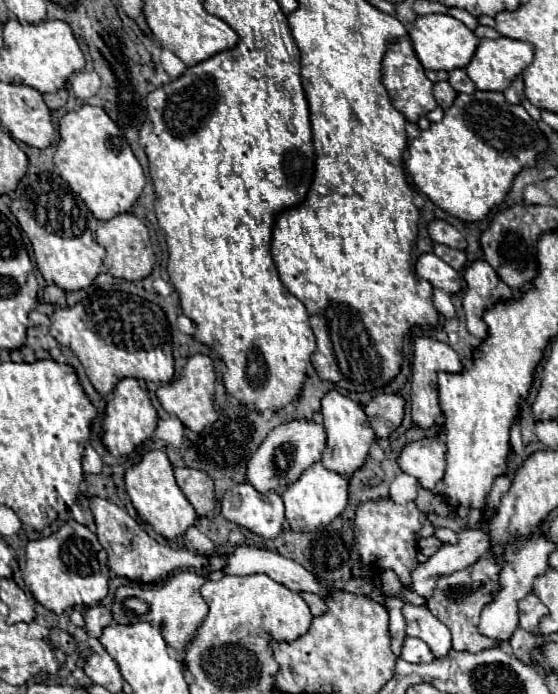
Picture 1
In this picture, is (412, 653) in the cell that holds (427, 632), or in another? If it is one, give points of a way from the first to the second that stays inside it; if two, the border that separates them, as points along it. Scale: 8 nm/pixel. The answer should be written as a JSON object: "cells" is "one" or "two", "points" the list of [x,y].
{"cells":"two","points":[[407,636],[416,637],[417,639],[421,639],[423,643],[426,643],[427,647],[431,649],[431,653],[435,656],[435,659]]}

